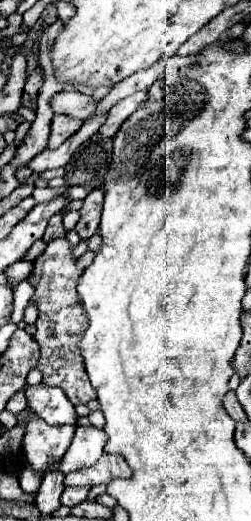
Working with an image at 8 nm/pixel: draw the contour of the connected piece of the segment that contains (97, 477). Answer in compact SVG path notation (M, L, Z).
M103 454L95 466L87 470L75 470L65 476L65 486L95 486L95 484L109 484L111 478L129 476L129 468L125 458L119 454Z

